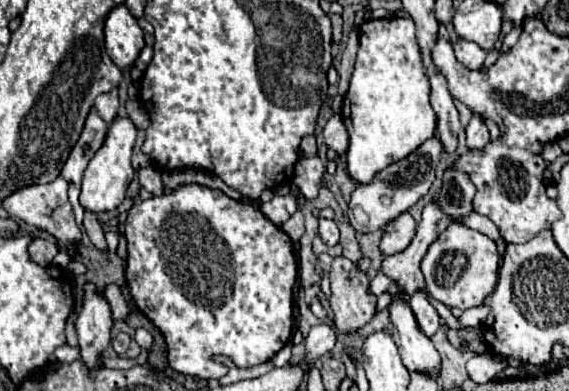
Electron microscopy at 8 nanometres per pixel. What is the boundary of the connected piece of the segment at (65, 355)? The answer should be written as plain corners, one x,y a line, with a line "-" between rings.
65,344
53,352
50,362
61,362
61,363
71,363
77,359
80,359
80,348
70,347

